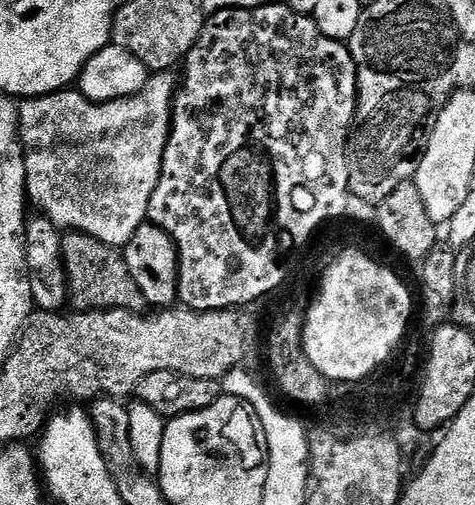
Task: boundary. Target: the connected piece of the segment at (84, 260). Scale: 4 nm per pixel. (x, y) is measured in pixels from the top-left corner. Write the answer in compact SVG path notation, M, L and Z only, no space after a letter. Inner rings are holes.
M65 233L61 240L61 256L68 277L68 297L77 311L130 310L144 312L149 309L142 296L142 288L134 284L130 268L126 268L123 253L117 247L106 244L89 234Z

